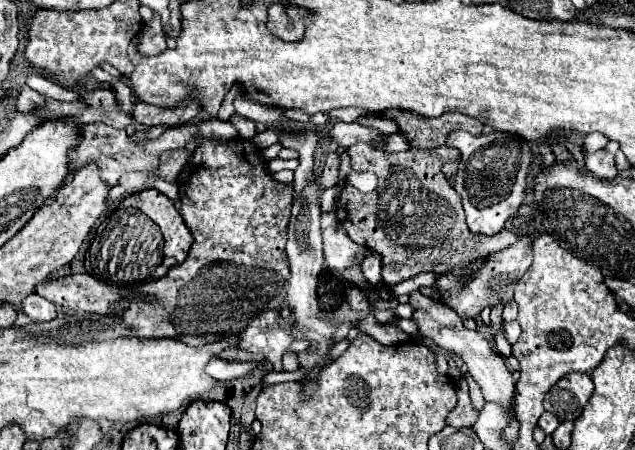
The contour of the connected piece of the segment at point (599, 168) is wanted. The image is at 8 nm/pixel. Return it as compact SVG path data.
M600 152L588 154L586 156L586 168L600 178L616 178L618 176L612 154L600 154Z

